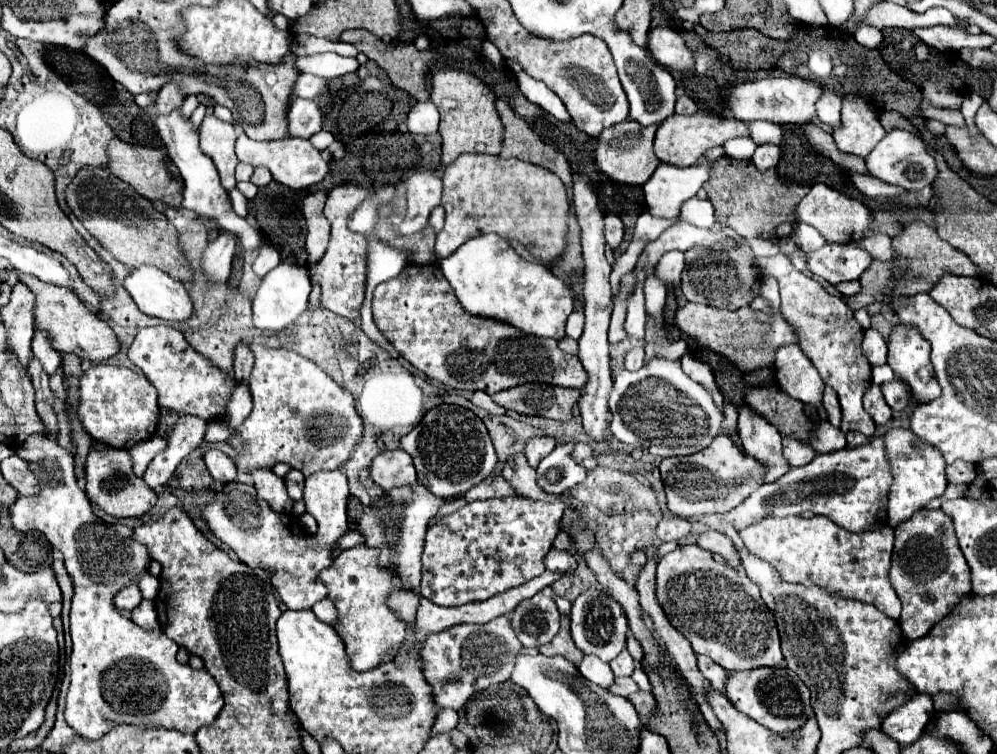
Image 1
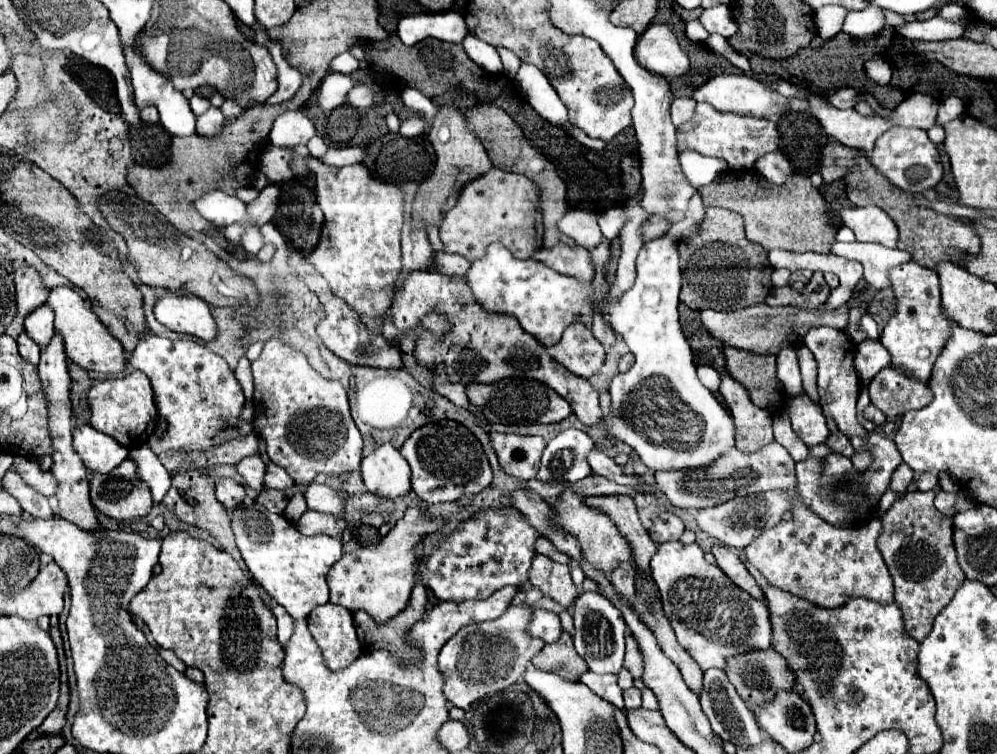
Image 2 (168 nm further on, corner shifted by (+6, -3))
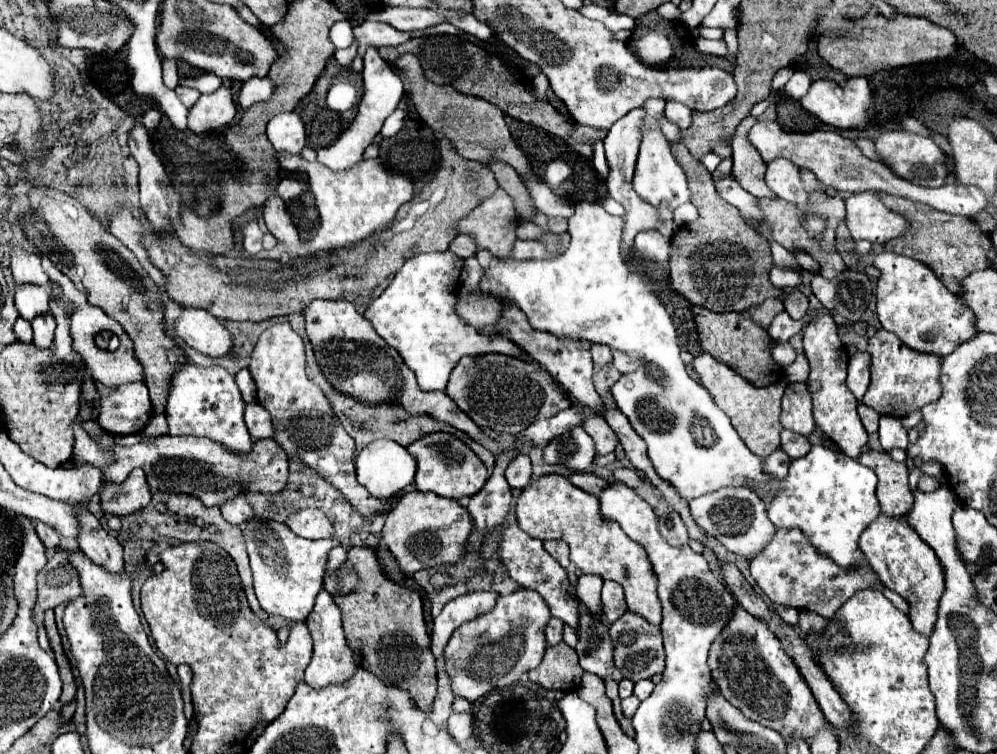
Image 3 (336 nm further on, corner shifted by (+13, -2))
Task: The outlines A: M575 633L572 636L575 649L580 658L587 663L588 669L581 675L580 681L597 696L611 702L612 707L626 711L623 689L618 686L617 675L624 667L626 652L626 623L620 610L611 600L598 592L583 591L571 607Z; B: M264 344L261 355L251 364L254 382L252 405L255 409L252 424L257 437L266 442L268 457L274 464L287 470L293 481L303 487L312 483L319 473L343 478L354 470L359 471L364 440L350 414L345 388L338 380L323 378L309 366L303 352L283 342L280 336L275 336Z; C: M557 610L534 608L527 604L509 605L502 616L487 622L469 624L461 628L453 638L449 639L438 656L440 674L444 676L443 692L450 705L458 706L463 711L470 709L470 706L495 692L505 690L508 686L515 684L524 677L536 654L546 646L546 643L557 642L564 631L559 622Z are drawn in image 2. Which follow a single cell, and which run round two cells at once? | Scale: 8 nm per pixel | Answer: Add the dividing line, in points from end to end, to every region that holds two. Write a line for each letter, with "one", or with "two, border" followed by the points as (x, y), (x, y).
A: two, border (588, 669), (595, 673), (612, 673), (616, 675)
B: one
C: two, border (535, 608), (532, 611), (527, 632), (533, 636), (540, 637), (545, 643)

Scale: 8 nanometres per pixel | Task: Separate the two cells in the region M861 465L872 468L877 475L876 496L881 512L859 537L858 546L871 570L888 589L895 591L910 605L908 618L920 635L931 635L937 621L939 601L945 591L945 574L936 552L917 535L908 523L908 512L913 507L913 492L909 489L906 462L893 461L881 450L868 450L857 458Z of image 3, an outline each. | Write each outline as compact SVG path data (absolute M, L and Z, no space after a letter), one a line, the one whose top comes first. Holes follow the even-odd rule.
M868 450L859 455L857 460L861 465L868 466L876 472L876 496L882 513L895 517L911 511L915 497L909 489L906 462L893 461L883 450Z
M880 512L860 535L858 546L881 584L898 593L910 605L908 618L913 629L920 635L931 635L939 601L945 591L945 574L936 552L908 523L908 514L890 517Z

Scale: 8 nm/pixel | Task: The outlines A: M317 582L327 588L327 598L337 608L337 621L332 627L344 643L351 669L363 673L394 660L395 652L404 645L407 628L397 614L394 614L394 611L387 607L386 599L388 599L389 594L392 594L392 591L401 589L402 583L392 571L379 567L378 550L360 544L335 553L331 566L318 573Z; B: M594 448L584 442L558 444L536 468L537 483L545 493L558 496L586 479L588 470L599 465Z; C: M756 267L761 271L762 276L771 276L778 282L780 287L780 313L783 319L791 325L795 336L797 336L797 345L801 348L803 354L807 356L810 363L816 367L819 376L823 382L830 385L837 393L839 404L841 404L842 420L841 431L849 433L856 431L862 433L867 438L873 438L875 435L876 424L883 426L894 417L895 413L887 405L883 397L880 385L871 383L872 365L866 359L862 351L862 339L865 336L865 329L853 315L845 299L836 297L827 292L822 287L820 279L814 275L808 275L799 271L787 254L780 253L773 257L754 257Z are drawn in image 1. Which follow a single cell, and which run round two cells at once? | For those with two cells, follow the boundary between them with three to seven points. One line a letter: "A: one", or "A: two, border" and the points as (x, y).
A: one
B: two, border (576, 442), (570, 452), (571, 457), (587, 470)
C: two, border (871, 383), (864, 392), (861, 401), (864, 410), (875, 424)

